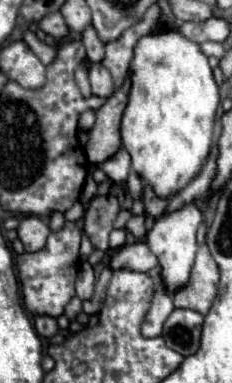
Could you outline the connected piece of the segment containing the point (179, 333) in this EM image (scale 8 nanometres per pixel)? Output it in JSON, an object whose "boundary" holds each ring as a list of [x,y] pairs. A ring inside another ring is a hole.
{"boundary":[[[173,310],[173,314],[163,324],[165,344],[179,352],[181,356],[191,356],[199,348],[199,336],[203,326],[203,314],[195,310]]]}

